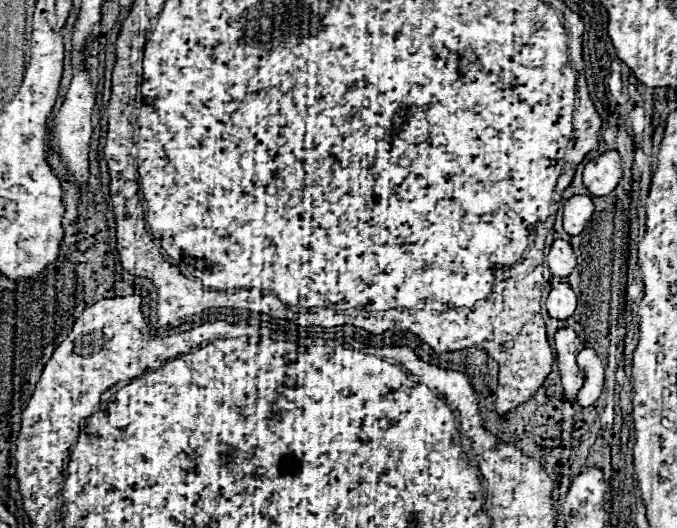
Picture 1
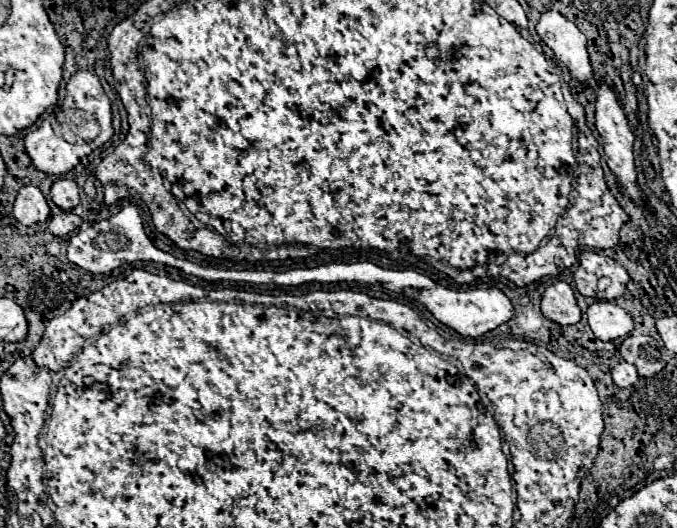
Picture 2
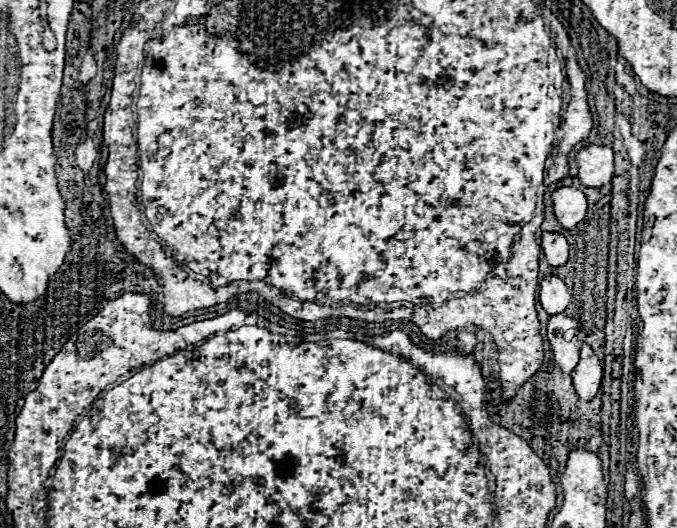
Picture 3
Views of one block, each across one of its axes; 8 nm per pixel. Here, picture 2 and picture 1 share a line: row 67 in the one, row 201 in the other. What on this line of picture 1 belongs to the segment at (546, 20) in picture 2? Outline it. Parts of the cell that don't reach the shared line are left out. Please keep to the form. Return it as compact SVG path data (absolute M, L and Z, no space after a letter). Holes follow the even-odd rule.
M574 194L572 198L566 200L564 204L564 230L570 234L570 236L576 236L584 230L586 222L590 220L594 212L594 204L588 196L580 196L580 194Z

